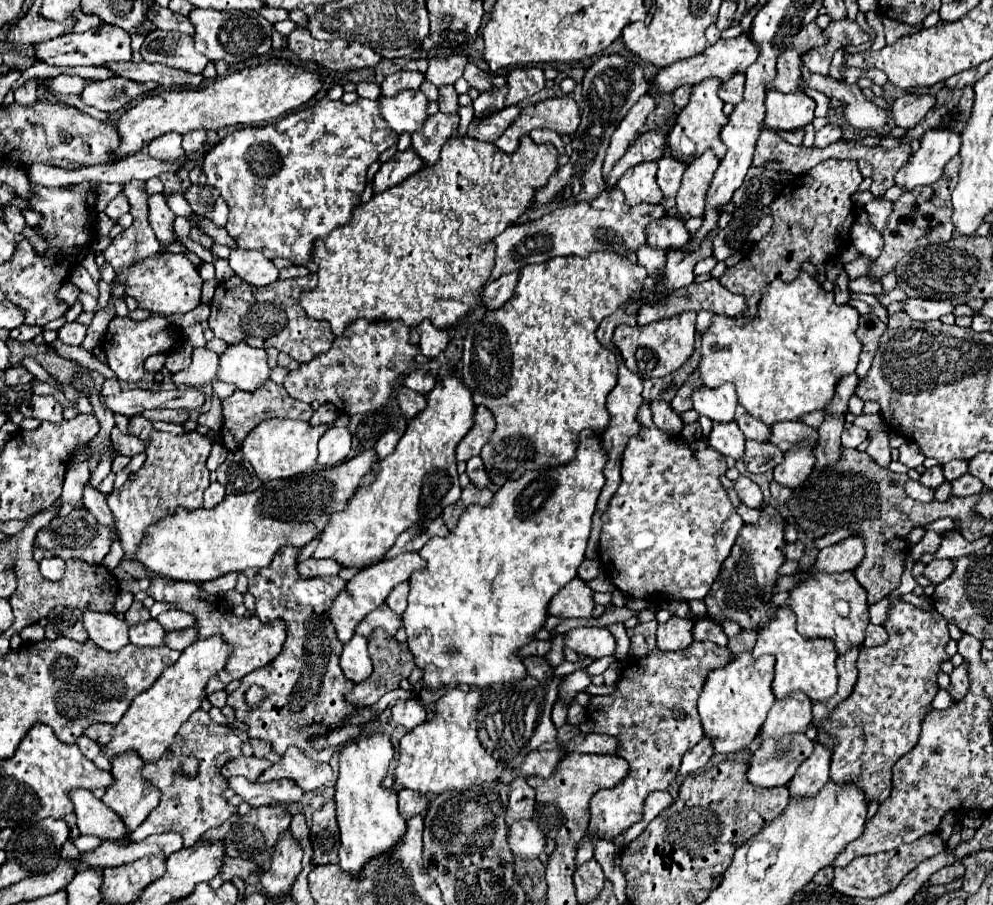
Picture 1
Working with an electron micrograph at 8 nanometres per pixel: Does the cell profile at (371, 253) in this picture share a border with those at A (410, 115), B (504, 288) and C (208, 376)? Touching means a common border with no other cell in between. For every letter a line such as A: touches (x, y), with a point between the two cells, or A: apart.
A: apart
B: touches (483, 291)
C: apart

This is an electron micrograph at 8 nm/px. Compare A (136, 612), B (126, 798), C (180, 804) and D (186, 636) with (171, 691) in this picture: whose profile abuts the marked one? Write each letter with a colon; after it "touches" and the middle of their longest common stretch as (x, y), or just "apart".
A: apart
B: touches (133, 750)
C: touches (175, 737)
D: touches (189, 645)

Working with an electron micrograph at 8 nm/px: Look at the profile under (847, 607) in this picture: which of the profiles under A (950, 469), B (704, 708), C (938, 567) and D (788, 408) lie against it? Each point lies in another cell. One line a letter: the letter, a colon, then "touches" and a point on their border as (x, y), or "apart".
A: apart
B: apart
C: apart
D: apart

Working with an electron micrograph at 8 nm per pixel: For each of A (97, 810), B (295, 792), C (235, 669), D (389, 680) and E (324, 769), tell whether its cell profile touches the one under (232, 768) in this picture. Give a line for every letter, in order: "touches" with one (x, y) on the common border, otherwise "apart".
A: apart
B: touches (243, 777)
C: apart
D: apart
E: touches (263, 771)

